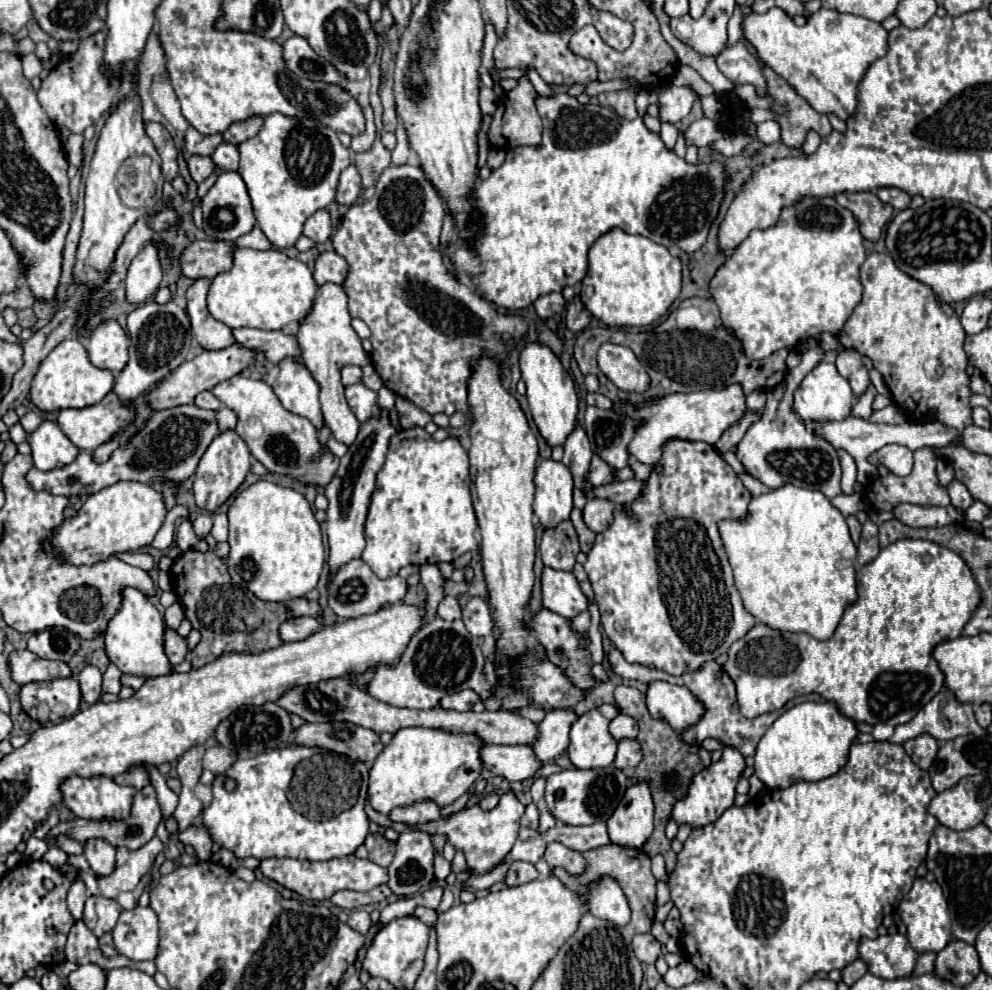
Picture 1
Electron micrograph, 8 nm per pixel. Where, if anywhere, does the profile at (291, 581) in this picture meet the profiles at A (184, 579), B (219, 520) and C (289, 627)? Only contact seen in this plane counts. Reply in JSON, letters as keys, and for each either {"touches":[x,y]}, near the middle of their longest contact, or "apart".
{"A":{"touches":[270,600]},"B":{"touches":[227,527]},"C":"apart"}

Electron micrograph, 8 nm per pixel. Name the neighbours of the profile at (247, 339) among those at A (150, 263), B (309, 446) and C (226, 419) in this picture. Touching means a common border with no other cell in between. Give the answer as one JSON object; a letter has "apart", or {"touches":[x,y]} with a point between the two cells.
{"A":"apart","B":"apart","C":"apart"}

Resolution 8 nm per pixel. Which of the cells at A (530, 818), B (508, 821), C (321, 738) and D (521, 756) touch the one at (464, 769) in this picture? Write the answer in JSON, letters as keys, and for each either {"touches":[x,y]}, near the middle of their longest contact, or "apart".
{"A":"apart","B":{"touches":[413,803]},"C":{"touches":[379,753]},"D":{"touches":[479,756]}}

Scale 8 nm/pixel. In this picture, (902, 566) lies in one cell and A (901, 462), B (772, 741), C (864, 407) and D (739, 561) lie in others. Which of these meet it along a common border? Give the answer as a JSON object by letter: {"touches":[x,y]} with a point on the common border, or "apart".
{"A":"apart","B":{"touches":[839,711]},"C":"apart","D":{"touches":[809,633]}}

